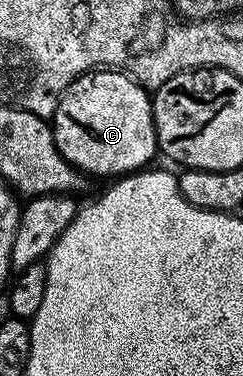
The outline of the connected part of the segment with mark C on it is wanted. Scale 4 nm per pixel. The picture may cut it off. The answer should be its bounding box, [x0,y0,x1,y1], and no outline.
[53,71,157,179]

